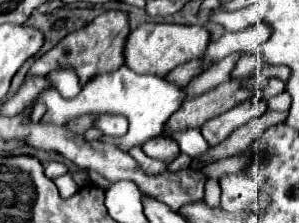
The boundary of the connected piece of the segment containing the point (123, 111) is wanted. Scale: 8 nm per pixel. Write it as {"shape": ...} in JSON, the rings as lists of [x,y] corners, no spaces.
{"shape":[[[123,64],[115,72],[103,72],[103,76],[91,78],[75,98],[64,99],[57,89],[48,88],[40,94],[36,103],[42,102],[47,106],[47,112],[41,118],[41,122],[59,124],[59,126],[65,126],[69,120],[85,112],[111,112],[111,114],[125,116],[129,120],[127,134],[119,138],[103,135],[100,141],[113,144],[122,151],[129,152],[133,146],[141,146],[145,140],[155,138],[163,132],[167,116],[171,116],[181,106],[183,96],[185,94],[179,86],[169,84],[157,76],[135,74],[131,72],[131,68],[127,68],[127,64]]]}

